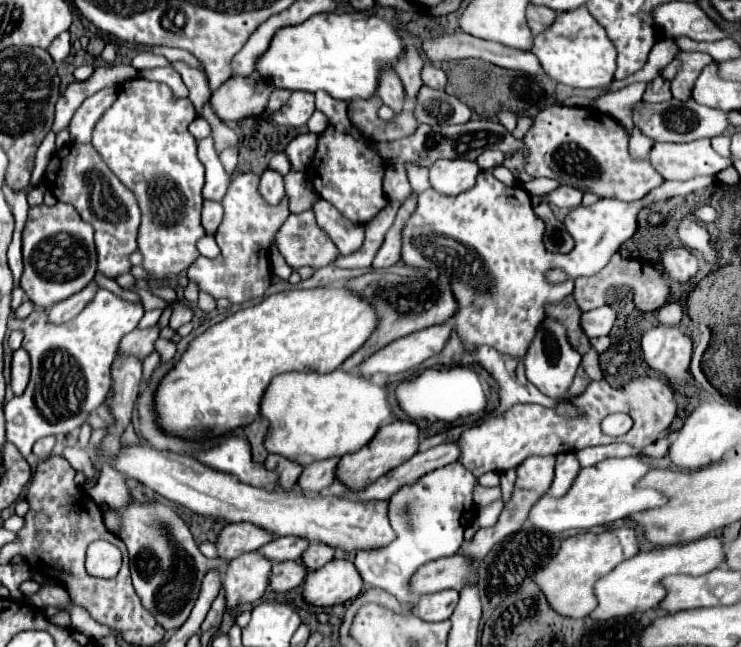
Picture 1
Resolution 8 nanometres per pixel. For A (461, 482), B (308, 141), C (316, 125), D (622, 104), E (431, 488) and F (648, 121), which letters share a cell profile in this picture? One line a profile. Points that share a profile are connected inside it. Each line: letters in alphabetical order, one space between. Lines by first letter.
A E
B
C
D
F

